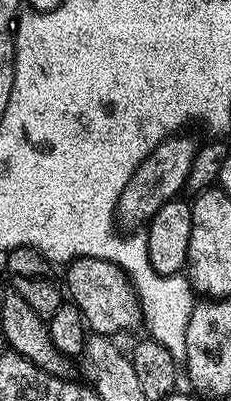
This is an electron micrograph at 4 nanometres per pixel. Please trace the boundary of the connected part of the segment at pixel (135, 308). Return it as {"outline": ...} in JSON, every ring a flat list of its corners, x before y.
{"outline":[[77,256,70,261,65,276,65,292,70,303,81,310,83,320,94,335,108,338,118,337,118,332,131,332,144,323,143,307,135,285,123,268,118,268,113,262,93,258,92,256]]}

